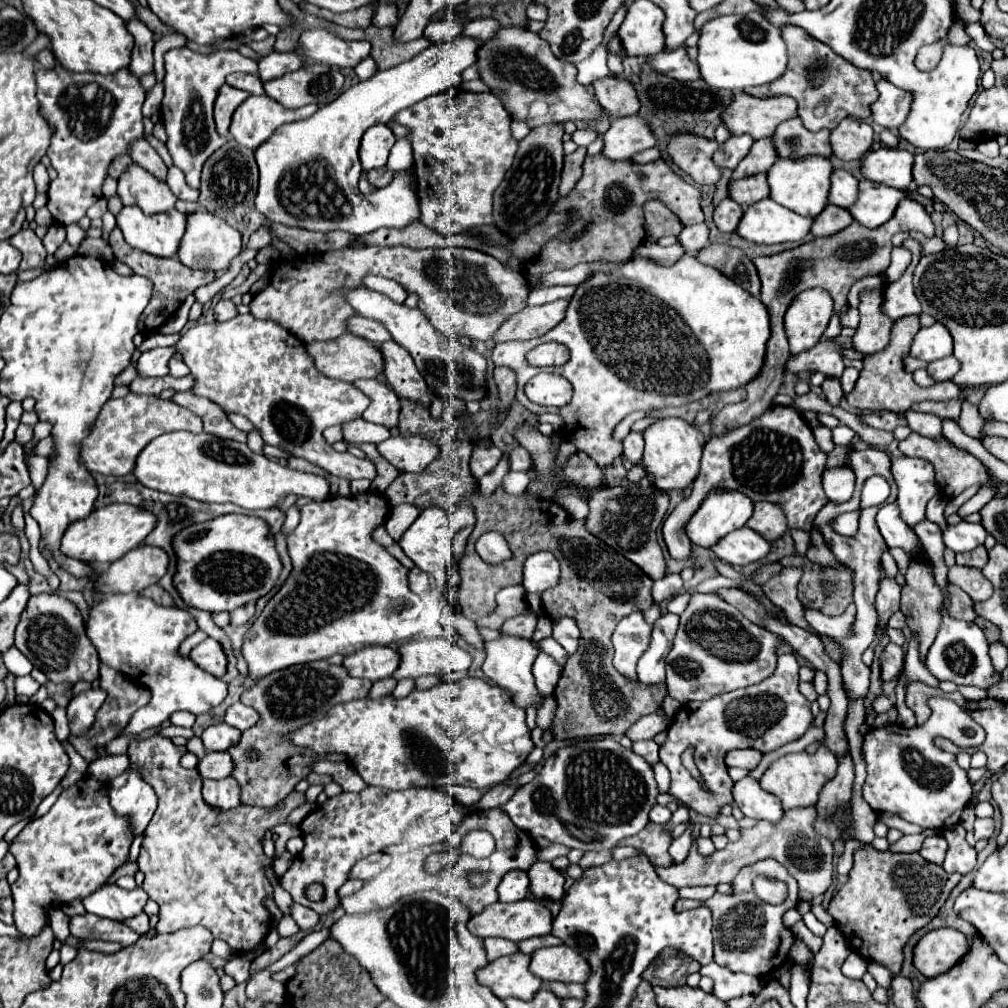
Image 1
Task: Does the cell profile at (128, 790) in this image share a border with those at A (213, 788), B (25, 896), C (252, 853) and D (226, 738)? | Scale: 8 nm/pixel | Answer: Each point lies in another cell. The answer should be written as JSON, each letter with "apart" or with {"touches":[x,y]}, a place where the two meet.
{"A":"apart","B":{"touches":[113,810]},"C":{"touches":[154,792]},"D":"apart"}

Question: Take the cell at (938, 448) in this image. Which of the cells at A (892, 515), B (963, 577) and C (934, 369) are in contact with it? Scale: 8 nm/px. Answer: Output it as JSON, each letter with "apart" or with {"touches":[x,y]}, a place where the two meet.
{"A":"apart","B":"apart","C":"apart"}

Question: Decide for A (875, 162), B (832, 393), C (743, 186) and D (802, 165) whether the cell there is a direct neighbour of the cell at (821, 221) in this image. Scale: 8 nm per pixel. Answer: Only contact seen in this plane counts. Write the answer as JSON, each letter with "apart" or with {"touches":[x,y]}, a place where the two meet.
{"A":"apart","B":"apart","C":"apart","D":{"touches":[821,210]}}

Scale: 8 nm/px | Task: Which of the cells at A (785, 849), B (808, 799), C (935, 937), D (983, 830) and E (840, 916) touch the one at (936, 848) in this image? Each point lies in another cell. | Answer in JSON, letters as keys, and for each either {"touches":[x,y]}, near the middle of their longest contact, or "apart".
{"A":"apart","B":"apart","C":"apart","D":"apart","E":{"touches":[928,860]}}

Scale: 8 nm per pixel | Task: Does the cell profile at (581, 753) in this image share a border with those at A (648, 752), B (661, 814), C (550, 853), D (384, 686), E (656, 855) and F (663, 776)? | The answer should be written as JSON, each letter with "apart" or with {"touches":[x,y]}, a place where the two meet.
{"A":{"touches":[642,757]},"B":{"touches":[650,811]},"C":{"touches":[561,844]},"D":"apart","E":{"touches":[634,834]},"F":{"touches":[655,779]}}

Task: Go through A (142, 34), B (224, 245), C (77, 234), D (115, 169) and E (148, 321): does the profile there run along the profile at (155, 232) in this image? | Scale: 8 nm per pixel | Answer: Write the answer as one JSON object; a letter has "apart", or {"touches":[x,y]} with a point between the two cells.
{"A":"apart","B":{"touches":[181,236]},"C":"apart","D":"apart","E":{"touches":[141,250]}}

